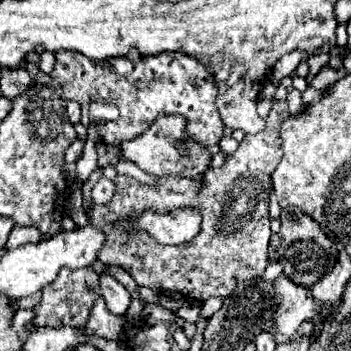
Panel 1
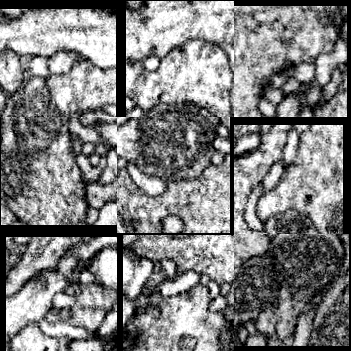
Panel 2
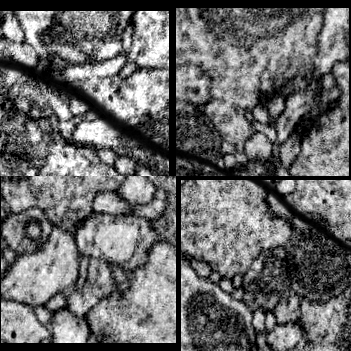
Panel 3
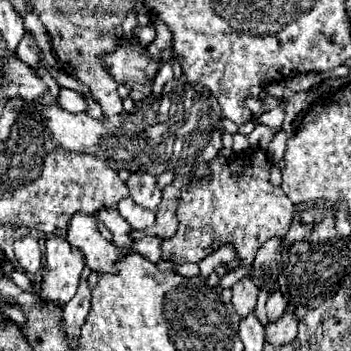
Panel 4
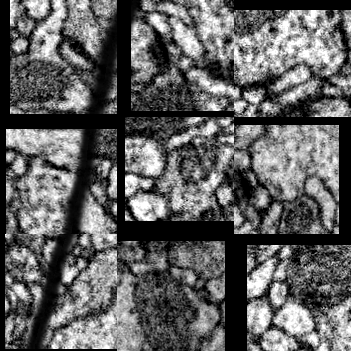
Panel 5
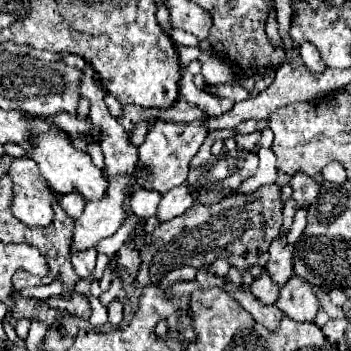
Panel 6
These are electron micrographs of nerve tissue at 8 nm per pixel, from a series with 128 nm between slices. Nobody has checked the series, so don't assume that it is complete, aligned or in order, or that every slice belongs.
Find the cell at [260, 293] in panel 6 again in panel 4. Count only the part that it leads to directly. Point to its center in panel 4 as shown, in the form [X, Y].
[252, 333]

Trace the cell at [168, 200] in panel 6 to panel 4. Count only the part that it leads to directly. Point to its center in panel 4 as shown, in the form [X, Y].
[149, 245]

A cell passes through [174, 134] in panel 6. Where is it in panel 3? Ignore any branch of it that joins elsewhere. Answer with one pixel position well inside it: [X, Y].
[123, 167]

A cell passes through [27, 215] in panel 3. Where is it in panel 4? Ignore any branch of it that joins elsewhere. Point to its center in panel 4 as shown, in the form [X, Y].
[5, 236]

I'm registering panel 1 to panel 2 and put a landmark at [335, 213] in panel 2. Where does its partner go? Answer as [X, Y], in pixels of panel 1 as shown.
[340, 200]

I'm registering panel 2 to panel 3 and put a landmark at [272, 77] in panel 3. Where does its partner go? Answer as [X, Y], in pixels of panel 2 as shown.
[277, 65]

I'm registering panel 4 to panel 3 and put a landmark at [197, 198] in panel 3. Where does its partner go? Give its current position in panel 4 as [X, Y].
[187, 207]

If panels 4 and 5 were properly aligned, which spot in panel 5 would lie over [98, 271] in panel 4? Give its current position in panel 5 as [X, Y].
[83, 258]

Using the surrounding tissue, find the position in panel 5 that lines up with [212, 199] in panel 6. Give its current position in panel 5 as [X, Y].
[205, 182]

